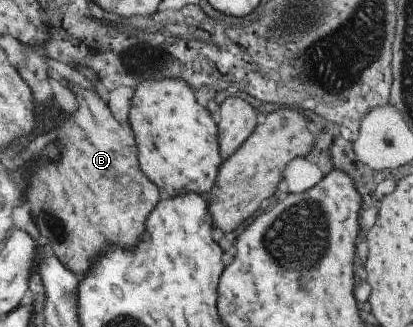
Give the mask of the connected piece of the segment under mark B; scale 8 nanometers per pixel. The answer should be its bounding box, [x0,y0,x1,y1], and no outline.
[26,83,164,275]

